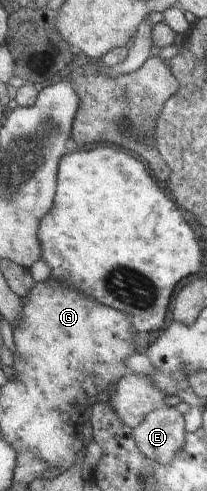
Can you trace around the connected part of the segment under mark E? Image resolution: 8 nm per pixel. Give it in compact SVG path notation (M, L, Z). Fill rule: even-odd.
M169 406L149 411L130 431L139 452L163 467L171 462L175 451L183 445L184 433L183 416Z

